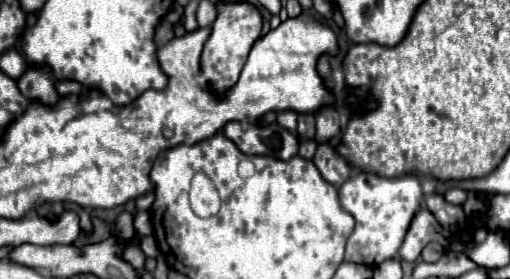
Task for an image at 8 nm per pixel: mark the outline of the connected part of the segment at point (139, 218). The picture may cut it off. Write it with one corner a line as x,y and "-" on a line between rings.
138,212
136,214
136,230
138,234
152,234
152,226
150,226
150,214
148,212

